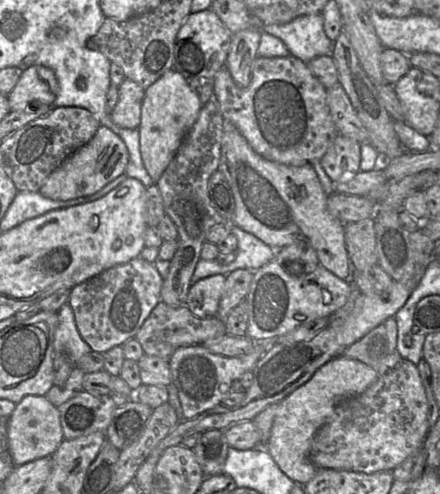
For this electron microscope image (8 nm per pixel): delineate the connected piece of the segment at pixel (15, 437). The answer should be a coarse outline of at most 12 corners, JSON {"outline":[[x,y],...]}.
{"outline":[[27,395],[8,422],[16,466],[50,457],[63,439],[58,407]]}

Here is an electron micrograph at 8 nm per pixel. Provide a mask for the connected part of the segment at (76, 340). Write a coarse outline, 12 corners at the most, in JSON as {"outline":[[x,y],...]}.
{"outline":[[71,306],[57,311],[55,353],[75,365],[92,349],[81,337]]}

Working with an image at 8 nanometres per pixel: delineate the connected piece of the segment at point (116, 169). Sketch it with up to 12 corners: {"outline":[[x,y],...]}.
{"outline":[[105,126],[68,156],[39,193],[90,196],[124,173],[129,153]]}

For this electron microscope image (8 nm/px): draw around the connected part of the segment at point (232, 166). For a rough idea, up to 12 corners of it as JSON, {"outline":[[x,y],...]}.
{"outline":[[224,119],[230,225],[305,241],[349,280],[345,224],[312,164],[265,159]]}

